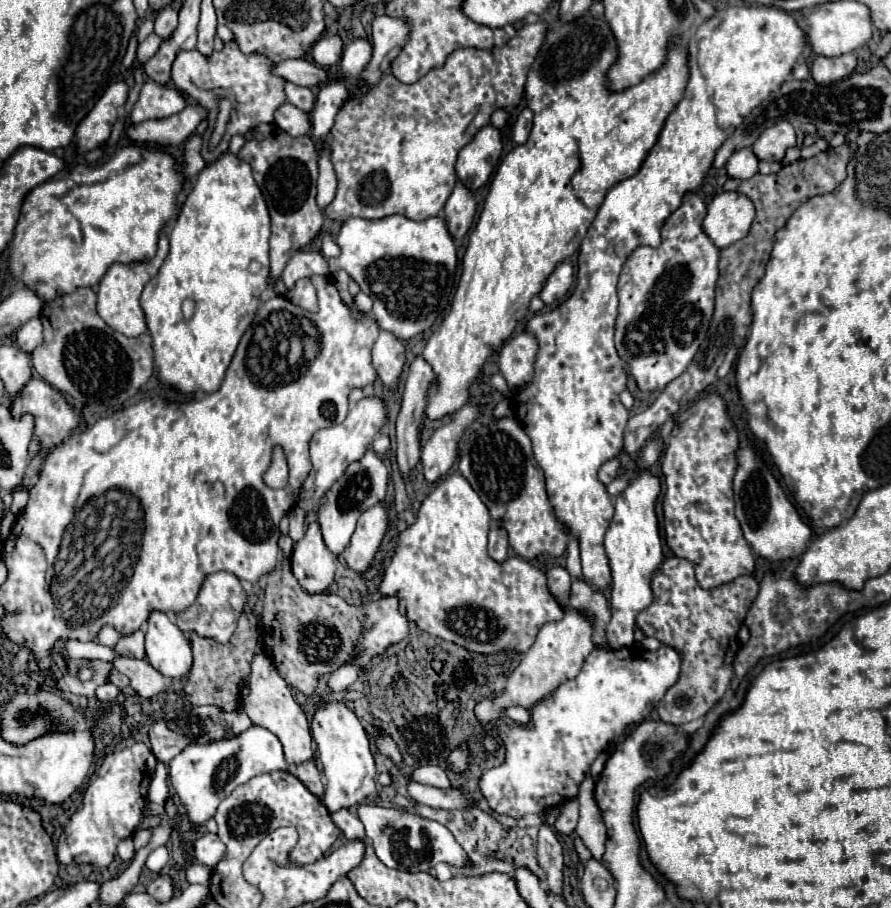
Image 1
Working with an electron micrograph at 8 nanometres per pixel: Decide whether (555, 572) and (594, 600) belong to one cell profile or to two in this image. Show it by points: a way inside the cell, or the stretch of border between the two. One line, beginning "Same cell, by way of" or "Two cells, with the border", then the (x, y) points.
Two cells, with the border (569, 610), (567, 604), (569, 603), (573, 578)

